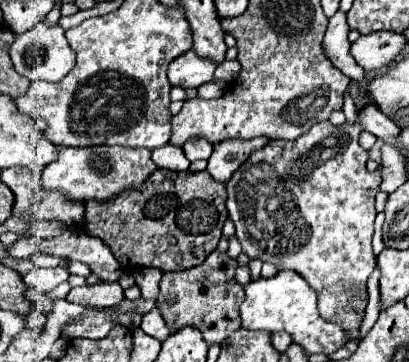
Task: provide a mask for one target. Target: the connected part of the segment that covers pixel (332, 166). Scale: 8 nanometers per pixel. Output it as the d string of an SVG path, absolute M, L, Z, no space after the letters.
M329 121L325 123L319 123L319 125L313 125L311 131L303 137L299 137L297 141L269 141L269 145L265 145L265 149L259 149L255 151L247 163L243 163L241 169L237 169L237 173L229 179L227 183L227 211L229 211L229 217L233 219L235 223L235 229L237 229L237 239L243 247L243 253L247 253L247 257L253 261L253 259L259 259L263 263L273 263L279 271L283 269L291 269L295 273L299 273L315 291L317 291L317 305L319 305L319 315L327 321L335 321L337 325L341 325L345 329L345 335L347 335L347 341L353 341L353 339L359 339L359 327L361 327L361 321L363 321L363 315L365 315L365 307L367 307L367 279L369 275L375 271L375 265L377 265L377 257L373 253L373 247L371 247L371 239L373 239L373 221L375 221L375 193L379 191L379 181L381 181L381 175L379 173L369 173L365 169L365 163L367 163L367 151L359 147L359 133L363 131L363 127L359 123L355 125L349 125L349 123L343 123L341 127L333 127Z

